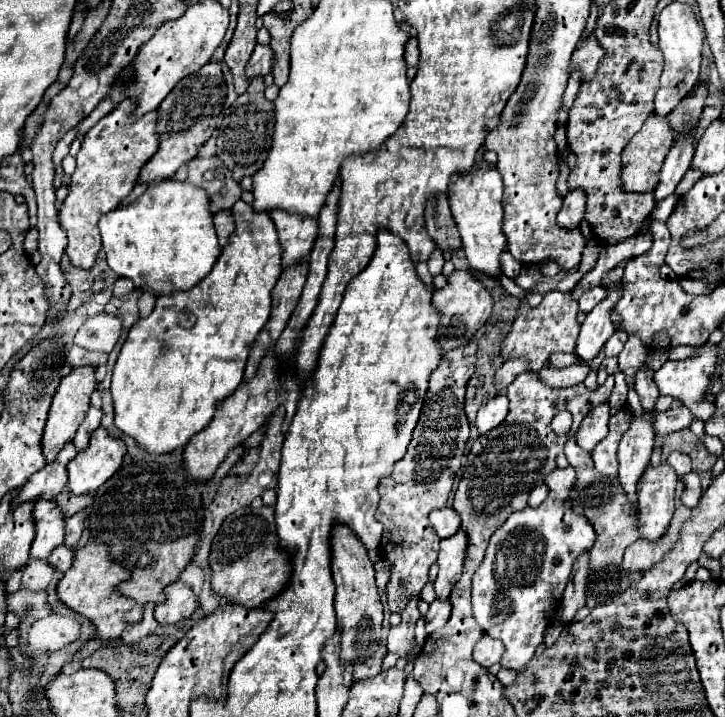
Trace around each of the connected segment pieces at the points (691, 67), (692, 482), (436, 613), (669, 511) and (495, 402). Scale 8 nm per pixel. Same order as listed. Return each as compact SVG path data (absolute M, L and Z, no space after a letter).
M670 2L658 16L658 36L660 50L664 54L664 70L660 76L660 90L654 96L654 114L664 118L686 94L694 82L700 78L700 48L702 48L702 30L694 16L694 10L682 2Z
M690 472L690 474L684 474L680 480L684 482L682 502L684 502L686 506L690 506L690 508L698 506L700 498L702 498L702 492L704 492L704 490L702 490L702 484L700 484L700 476L694 474L694 472Z
M434 600L426 614L426 632L432 634L432 632L440 630L448 622L448 616L450 616L450 604Z
M662 464L658 468L652 468L648 466L646 468L646 474L642 474L642 482L638 484L638 532L640 532L640 538L648 540L648 542L656 542L660 540L668 526L670 526L670 520L674 516L674 490L676 490L676 482L678 482L678 476L674 474L674 470L670 470L668 464Z
M498 394L494 398L490 398L486 404L482 404L478 408L478 416L476 416L476 428L480 434L486 434L488 430L496 428L498 424L504 422L504 418L508 416L508 398L506 394Z

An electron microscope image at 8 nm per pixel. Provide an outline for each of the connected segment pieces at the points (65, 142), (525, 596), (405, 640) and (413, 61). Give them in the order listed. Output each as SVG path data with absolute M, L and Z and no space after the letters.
M76 128L70 130L70 132L66 132L66 134L62 136L62 140L58 142L58 146L56 146L56 150L54 150L54 156L52 156L56 168L62 166L62 158L68 154L68 148L70 148L70 142L74 140L74 134L76 134Z
M568 466L568 468L564 468L564 470L556 468L552 474L548 474L548 476L546 476L546 486L550 488L548 498L546 498L546 500L542 502L542 506L538 506L538 508L524 508L522 512L514 512L514 514L508 516L508 520L506 520L506 522L504 522L504 524L502 524L502 526L492 534L490 544L488 544L488 550L486 550L486 556L484 556L480 568L478 568L476 574L474 574L474 582L472 582L472 606L474 606L474 618L478 620L480 628L482 628L488 636L498 638L498 640L504 642L506 652L504 652L500 664L502 664L504 668L510 668L510 670L518 672L518 674L524 672L526 664L528 664L530 658L534 656L534 650L538 648L538 644L542 644L544 630L554 622L554 616L556 616L556 610L558 610L558 606L560 606L562 594L564 594L564 590L566 590L566 584L570 582L570 574L572 574L574 562L576 562L584 552L588 552L588 550L594 546L594 540L596 540L596 534L594 534L594 528L590 526L590 522L586 522L586 518L582 518L580 514L574 514L574 512L570 510L570 504L566 504L566 500L568 500L568 496L570 496L568 490L570 490L572 484L574 484L574 468L572 468L572 466Z
M414 600L404 612L402 612L402 622L396 628L390 628L388 634L388 652L398 654L402 660L410 662L418 656L420 644L414 636L414 624L420 618L418 612L418 600Z
M408 38L406 48L404 48L404 60L408 66L408 78L412 80L416 74L416 68L418 68L418 42L416 42L416 38Z

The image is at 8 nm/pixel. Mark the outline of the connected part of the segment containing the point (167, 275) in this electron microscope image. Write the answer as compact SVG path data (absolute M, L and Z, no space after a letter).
M164 180L148 186L136 202L102 216L98 228L108 266L118 276L130 278L138 290L154 296L196 286L220 256L206 192L188 182Z

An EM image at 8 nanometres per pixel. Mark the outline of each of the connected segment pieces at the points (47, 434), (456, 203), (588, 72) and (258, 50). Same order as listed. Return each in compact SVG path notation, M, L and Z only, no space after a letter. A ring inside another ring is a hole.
M76 368L72 370L66 378L60 380L56 394L52 398L50 410L48 410L48 420L44 426L44 434L42 434L42 454L46 458L46 462L54 462L56 454L62 450L62 446L66 442L70 442L76 434L76 428L80 426L80 422L86 416L86 410L90 408L90 394L96 390L96 380L94 380L94 368Z
M488 164L474 166L474 170L466 174L466 178L458 178L458 182L450 186L450 210L460 230L462 248L470 268L500 280L500 274L502 274L500 256L504 250L508 250L508 240L506 240L506 234L502 232L504 208L502 208L500 174L496 170L490 170Z
M594 32L590 36L586 36L586 38L580 38L576 50L572 52L570 72L578 70L582 74L580 84L588 84L594 78L604 54L606 54L606 50L598 44Z
M256 46L248 64L246 64L246 76L254 78L254 76L266 76L270 74L270 66L272 66L272 52L270 46Z

